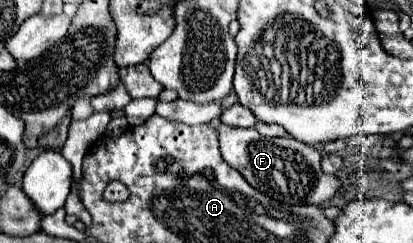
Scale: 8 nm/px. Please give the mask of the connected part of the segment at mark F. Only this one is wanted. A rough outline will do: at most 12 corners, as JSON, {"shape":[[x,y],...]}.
{"shape":[[217,133],[223,159],[279,203],[321,205],[341,187],[297,139]]}

